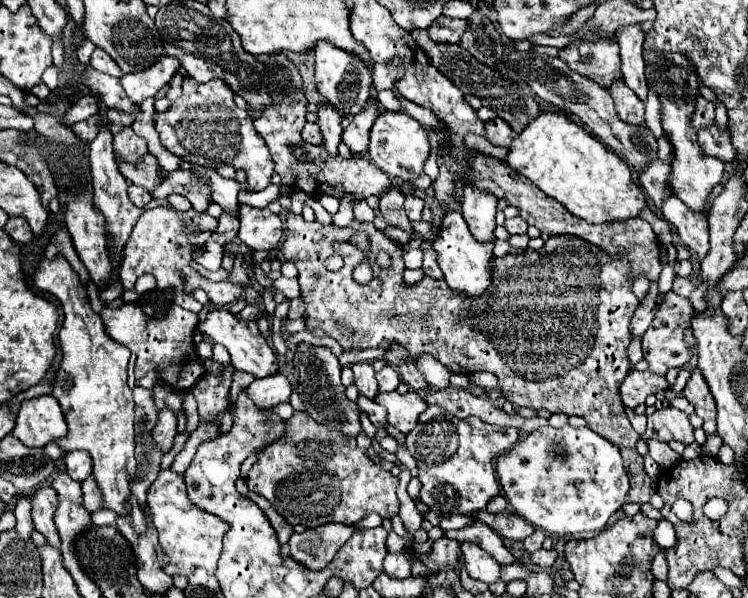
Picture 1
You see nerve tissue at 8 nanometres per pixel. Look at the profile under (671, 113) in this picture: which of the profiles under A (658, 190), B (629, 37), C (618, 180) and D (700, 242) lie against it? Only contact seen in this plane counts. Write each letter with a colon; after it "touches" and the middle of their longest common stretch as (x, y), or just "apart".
A: touches (669, 180)
B: touches (644, 68)
C: apart
D: touches (687, 206)

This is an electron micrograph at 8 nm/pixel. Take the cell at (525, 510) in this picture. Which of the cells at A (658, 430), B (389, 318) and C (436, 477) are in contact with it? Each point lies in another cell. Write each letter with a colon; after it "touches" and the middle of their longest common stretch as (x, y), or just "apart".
A: apart
B: touches (620, 454)
C: touches (496, 459)

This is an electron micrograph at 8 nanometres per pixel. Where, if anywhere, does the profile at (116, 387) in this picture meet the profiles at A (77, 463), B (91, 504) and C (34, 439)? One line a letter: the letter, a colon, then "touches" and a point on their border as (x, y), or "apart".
A: touches (88, 452)
B: touches (99, 488)
C: touches (62, 414)

